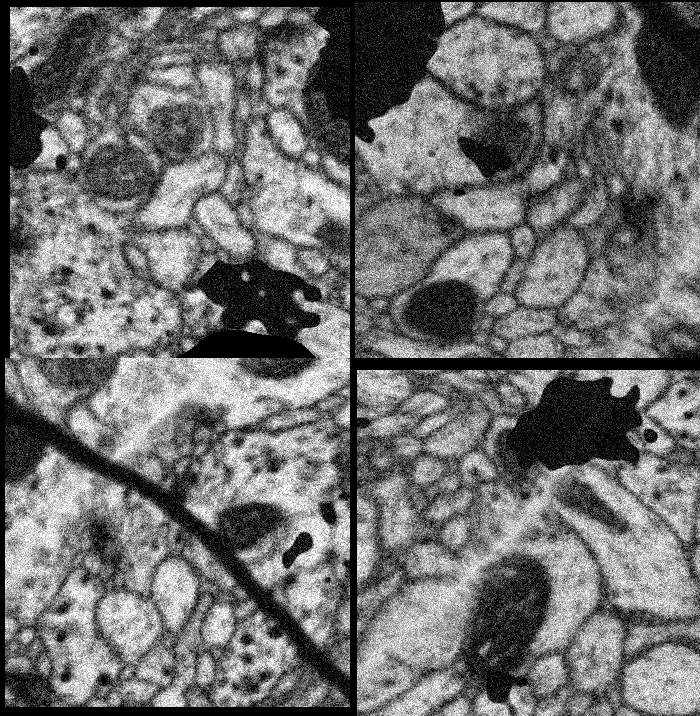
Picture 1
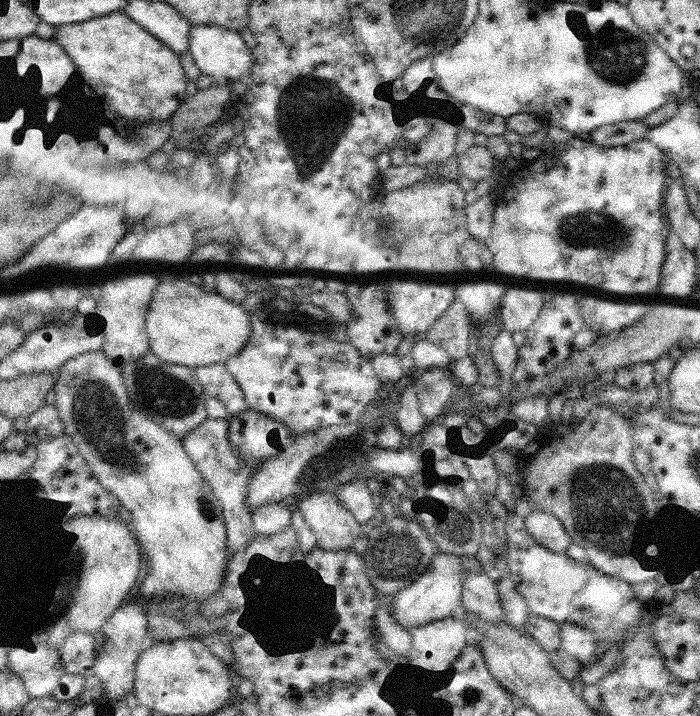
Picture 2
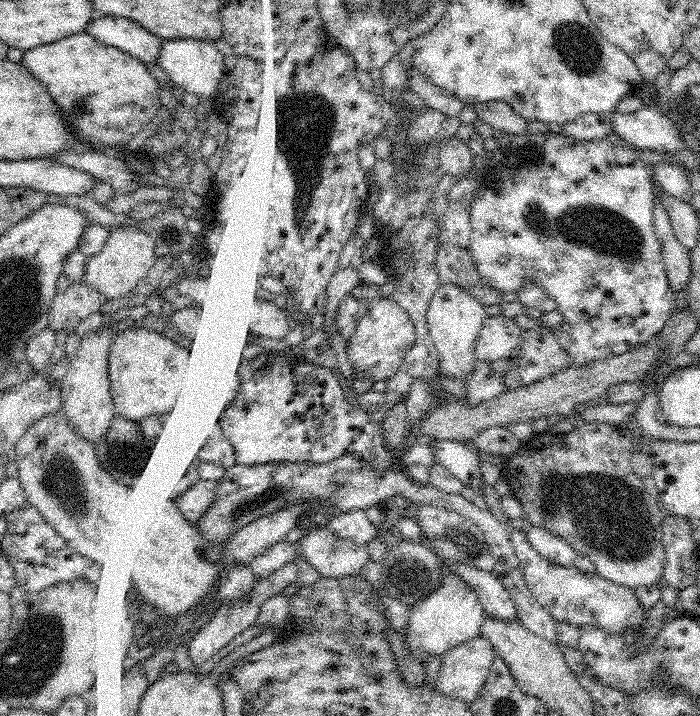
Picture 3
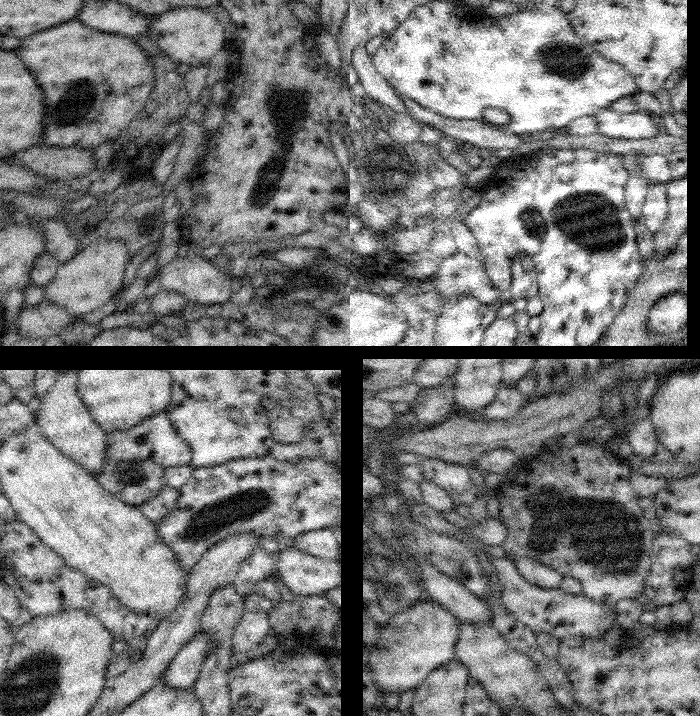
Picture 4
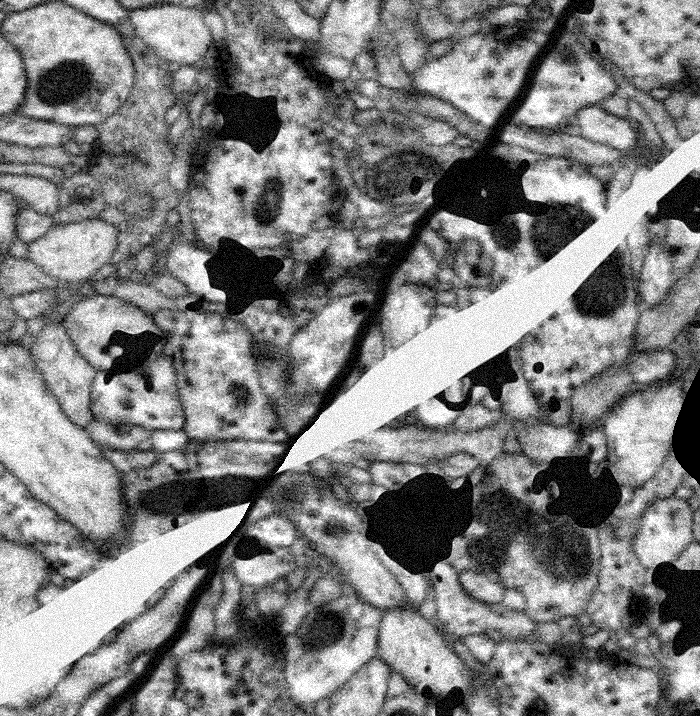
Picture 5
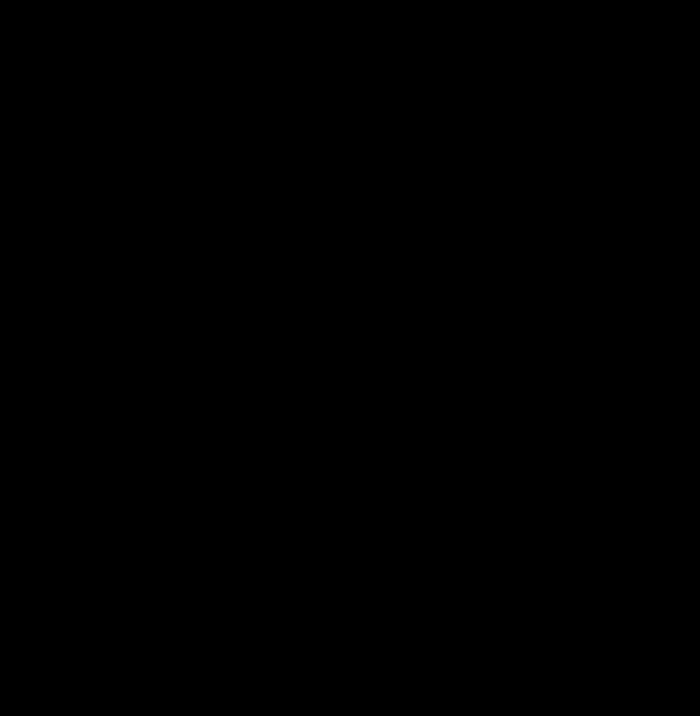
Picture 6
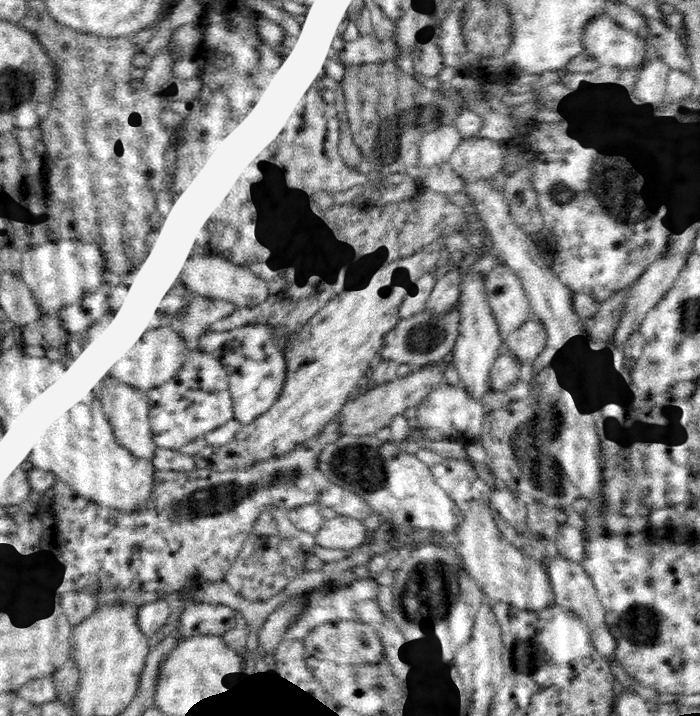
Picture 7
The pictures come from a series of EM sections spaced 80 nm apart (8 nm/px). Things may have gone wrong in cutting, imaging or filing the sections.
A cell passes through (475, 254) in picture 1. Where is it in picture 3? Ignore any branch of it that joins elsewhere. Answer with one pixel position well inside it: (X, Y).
(6, 295)

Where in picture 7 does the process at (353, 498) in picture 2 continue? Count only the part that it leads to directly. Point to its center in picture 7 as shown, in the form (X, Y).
(343, 501)

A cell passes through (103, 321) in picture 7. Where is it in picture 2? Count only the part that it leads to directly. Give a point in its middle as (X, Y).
(188, 325)

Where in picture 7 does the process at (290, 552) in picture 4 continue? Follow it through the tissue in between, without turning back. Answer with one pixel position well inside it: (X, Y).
(345, 533)

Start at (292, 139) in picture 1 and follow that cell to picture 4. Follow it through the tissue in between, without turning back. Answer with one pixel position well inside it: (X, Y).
(537, 573)

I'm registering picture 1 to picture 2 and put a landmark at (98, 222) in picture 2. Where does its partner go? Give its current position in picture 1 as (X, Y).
(477, 247)

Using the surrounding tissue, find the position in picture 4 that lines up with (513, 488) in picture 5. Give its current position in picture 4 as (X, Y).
(555, 479)

